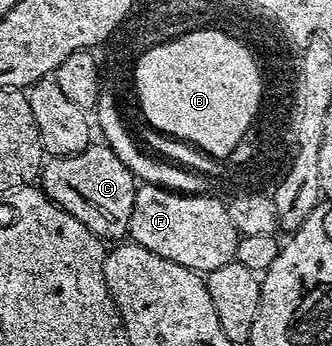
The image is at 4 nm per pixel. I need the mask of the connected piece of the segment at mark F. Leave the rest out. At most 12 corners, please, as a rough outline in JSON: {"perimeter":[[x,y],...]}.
{"perimeter":[[135,191],[128,240],[208,275],[235,258],[226,202]]}

